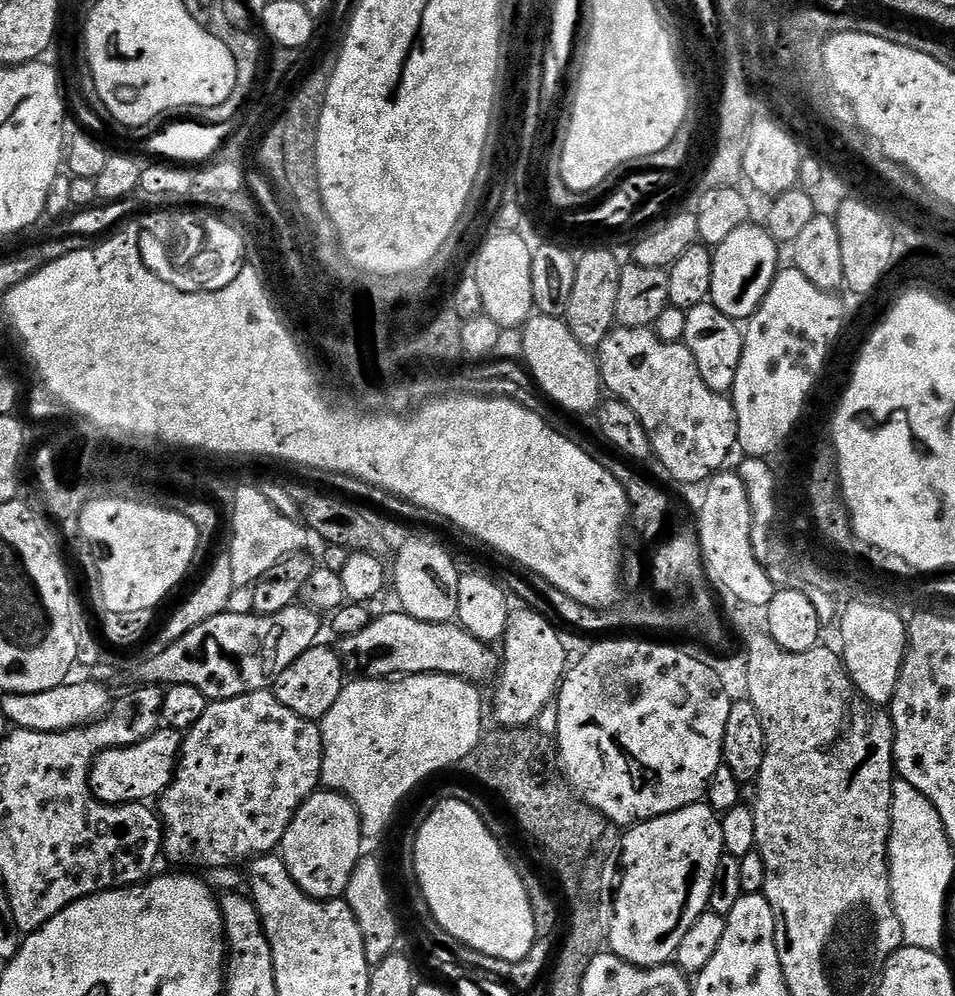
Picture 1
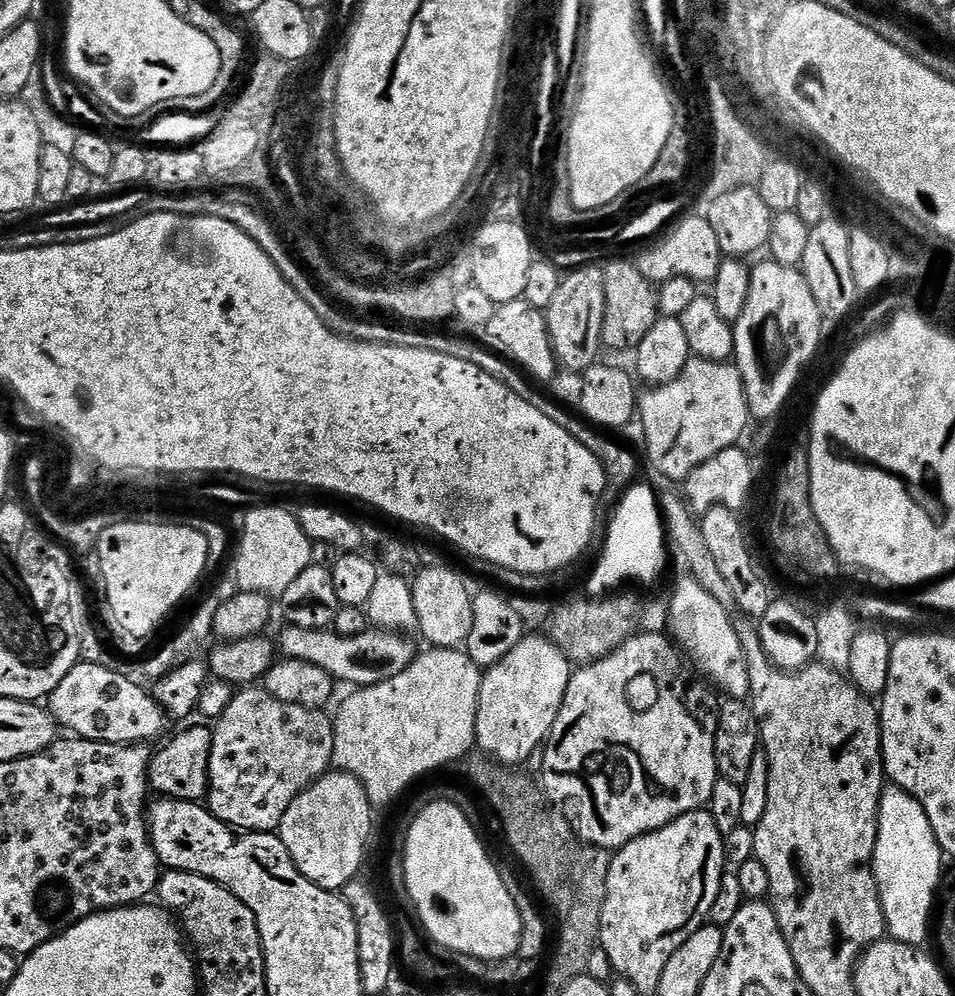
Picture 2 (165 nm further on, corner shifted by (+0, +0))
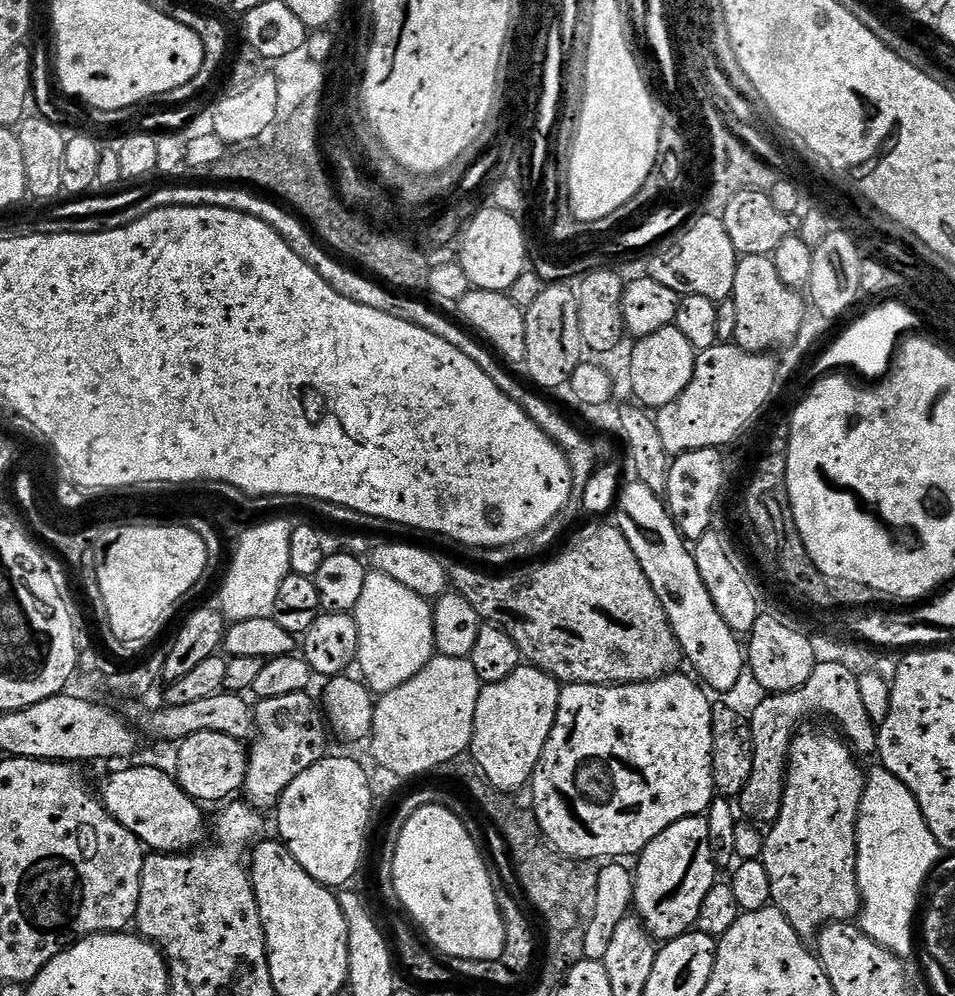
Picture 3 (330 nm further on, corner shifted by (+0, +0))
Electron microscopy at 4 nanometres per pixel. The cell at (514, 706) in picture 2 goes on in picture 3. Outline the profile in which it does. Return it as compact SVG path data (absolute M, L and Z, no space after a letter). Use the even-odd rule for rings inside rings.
M521 666L497 684L484 684L474 710L470 755L499 792L515 794L536 772L546 742L554 730L561 683L541 668Z

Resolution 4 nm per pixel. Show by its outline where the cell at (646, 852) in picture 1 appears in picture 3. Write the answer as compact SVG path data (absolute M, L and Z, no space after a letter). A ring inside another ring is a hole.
M687 816L674 822L674 826L662 830L658 838L644 847L636 862L636 885L632 895L634 912L653 940L667 942L693 931L698 910L702 910L702 901L718 883L707 819L704 816Z

